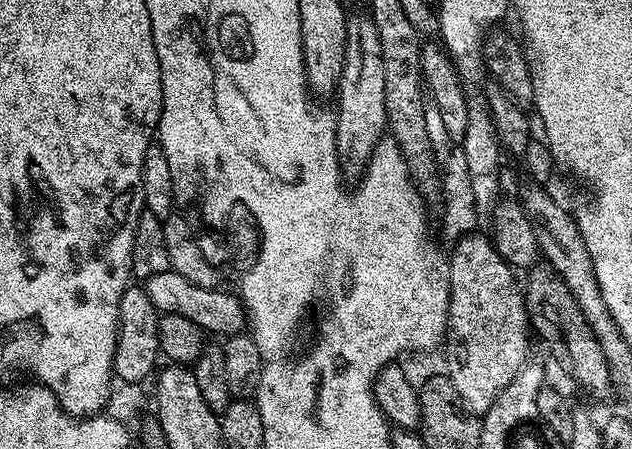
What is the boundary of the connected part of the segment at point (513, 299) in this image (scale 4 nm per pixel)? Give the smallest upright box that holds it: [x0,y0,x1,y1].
[447,235,531,415]

